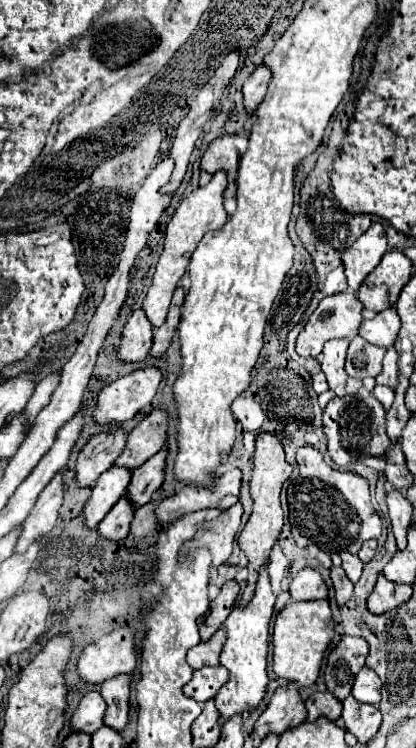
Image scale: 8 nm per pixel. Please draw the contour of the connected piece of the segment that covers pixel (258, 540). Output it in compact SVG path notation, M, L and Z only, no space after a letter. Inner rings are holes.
M259 432L257 440L255 440L255 452L253 452L253 478L249 482L251 488L251 496L255 500L253 504L253 514L247 520L247 524L243 526L243 530L237 534L237 542L241 546L241 550L245 552L245 556L249 558L247 570L249 570L249 578L247 578L247 586L245 592L241 594L241 604L247 604L251 600L251 596L255 594L255 584L257 584L257 576L259 576L259 568L269 562L269 552L273 542L279 538L281 534L281 526L283 526L283 510L281 510L281 502L279 502L279 492L283 482L291 476L291 466L285 460L285 452L283 452L283 444L281 438L271 434L271 432Z

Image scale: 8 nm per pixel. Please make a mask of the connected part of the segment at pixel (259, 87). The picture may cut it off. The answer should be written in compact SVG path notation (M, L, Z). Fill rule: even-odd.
M257 68L247 82L243 84L243 104L245 104L245 114L253 116L257 106L263 102L265 92L267 92L267 82L271 78L271 72L267 72L267 68Z

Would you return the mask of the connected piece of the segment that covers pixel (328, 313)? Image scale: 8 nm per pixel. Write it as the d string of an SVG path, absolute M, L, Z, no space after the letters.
M345 290L345 292L337 292L337 294L331 294L331 296L325 296L317 310L309 316L309 320L305 322L303 330L299 332L297 336L297 352L303 356L303 358L317 358L323 350L323 344L331 338L353 338L359 330L359 322L363 320L361 316L361 302L357 300L355 292L351 290Z

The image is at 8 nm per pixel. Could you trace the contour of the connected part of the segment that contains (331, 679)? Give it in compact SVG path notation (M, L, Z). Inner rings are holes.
M343 634L339 644L331 650L325 668L327 690L333 692L339 700L345 700L351 694L355 674L363 668L369 644L363 638Z

